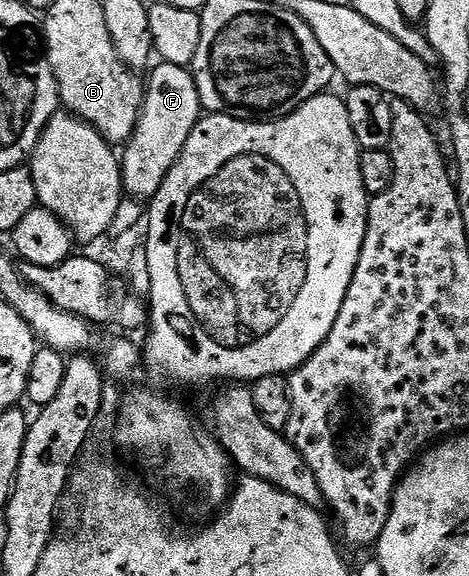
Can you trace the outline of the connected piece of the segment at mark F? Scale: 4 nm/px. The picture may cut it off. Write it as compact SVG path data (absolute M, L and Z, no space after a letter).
M159 63L150 73L151 78L145 81L143 103L139 106L139 122L121 149L123 192L128 198L140 203L150 202L157 195L161 183L165 183L169 171L183 154L193 127L197 127L205 113L190 68Z

